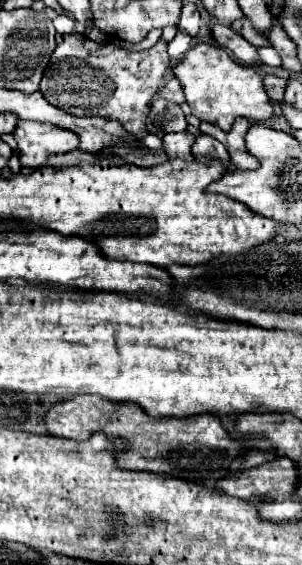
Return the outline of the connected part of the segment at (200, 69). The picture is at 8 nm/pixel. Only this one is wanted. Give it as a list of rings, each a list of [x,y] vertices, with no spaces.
[[[198,43],[172,65],[172,75],[180,81],[192,115],[196,115],[200,121],[218,125],[222,131],[230,131],[236,117],[246,117],[250,121],[264,121],[272,117],[274,109],[264,91],[262,75],[252,67],[236,63],[222,47]]]

